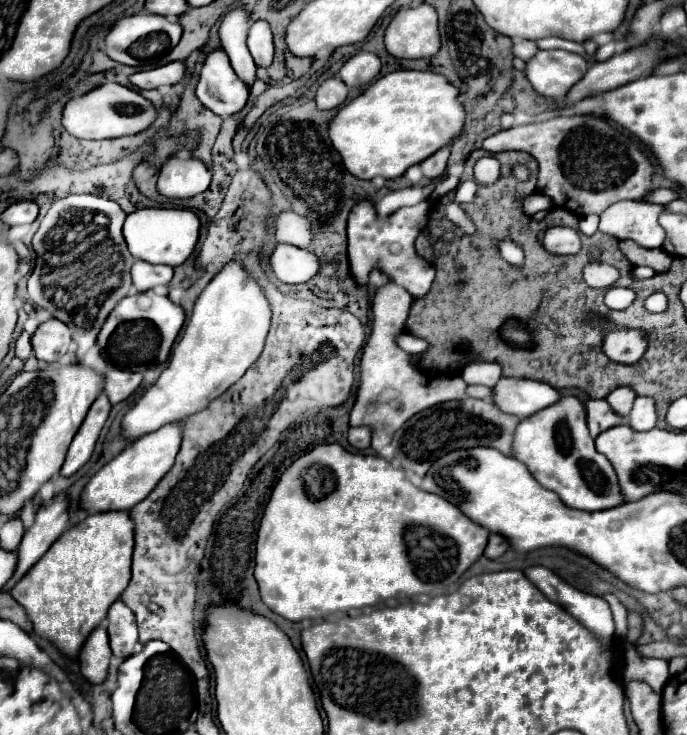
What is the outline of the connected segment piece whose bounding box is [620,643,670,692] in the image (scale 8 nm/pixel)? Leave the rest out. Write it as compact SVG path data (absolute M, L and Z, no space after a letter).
M624 643L622 661L622 682L628 684L630 680L644 680L656 692L662 692L666 682L670 680L669 663L658 658L640 658L635 646Z

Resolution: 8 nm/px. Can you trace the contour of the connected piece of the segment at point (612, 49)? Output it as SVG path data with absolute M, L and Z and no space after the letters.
M608 42L608 44L604 44L604 46L600 46L598 50L596 50L596 54L594 54L594 62L604 62L604 60L608 60L612 54L616 54L616 42Z

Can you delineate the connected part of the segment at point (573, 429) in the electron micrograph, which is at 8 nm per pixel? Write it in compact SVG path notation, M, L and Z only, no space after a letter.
M566 394L550 408L522 418L514 432L512 458L526 464L540 486L556 492L560 500L578 510L608 510L624 502L616 482L616 472L606 456L598 454L588 434L584 402Z

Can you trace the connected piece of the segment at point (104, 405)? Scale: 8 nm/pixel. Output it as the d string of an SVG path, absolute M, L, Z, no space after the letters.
M102 392L94 400L94 404L90 406L80 430L76 432L76 436L74 436L74 440L70 444L70 450L66 454L66 462L64 462L62 470L60 470L62 476L72 476L74 472L78 472L90 460L90 456L94 452L94 444L96 444L96 440L100 436L100 430L102 430L106 418L110 414L110 408L112 406L110 406L106 394Z

